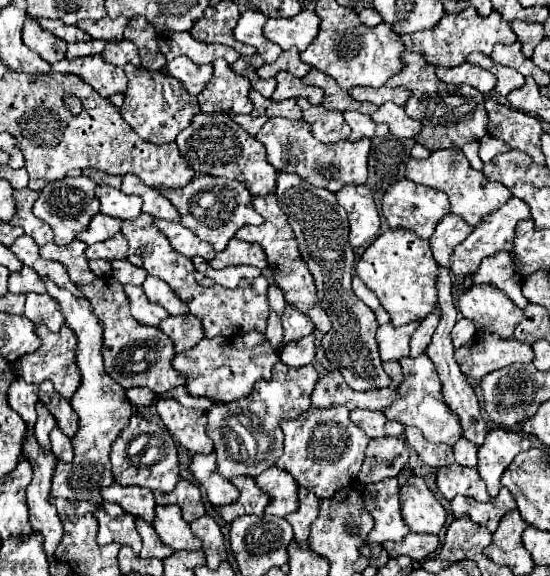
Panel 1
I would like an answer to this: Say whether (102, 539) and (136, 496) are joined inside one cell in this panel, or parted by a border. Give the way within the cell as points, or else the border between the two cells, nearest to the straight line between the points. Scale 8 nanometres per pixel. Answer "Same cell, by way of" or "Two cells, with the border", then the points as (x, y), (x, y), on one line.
Two cells, with the border (104, 502), (118, 503), (125, 511), (127, 511), (127, 513), (130, 513), (131, 515), (133, 515), (134, 518), (136, 518)

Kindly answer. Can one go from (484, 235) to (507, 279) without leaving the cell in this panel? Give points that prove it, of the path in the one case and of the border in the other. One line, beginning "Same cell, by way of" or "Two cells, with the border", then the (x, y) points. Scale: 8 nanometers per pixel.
Two cells, with the border (473, 275), (478, 271), (481, 261), (485, 257), (490, 257), (491, 255), (494, 255), (495, 253), (504, 250), (510, 252)

